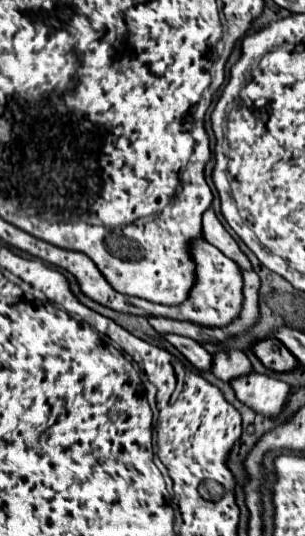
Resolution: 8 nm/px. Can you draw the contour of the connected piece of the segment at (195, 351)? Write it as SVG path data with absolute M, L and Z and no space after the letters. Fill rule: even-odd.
M161 333L163 339L167 339L193 367L209 371L211 369L211 355L193 339L181 337L181 335L173 335L173 333Z

